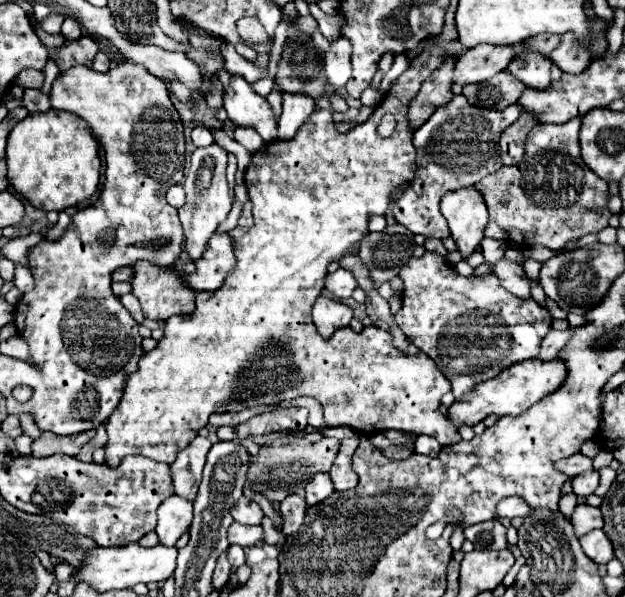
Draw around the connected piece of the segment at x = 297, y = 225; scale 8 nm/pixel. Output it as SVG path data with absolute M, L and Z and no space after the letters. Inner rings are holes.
M428 41L428 45L420 51L420 55L412 59L410 69L406 73L402 73L392 83L390 91L386 91L386 95L374 107L374 113L370 115L370 119L366 123L354 127L348 133L338 133L334 129L334 125L330 125L330 121L328 121L328 111L318 109L318 111L314 111L306 119L306 123L300 127L300 131L298 131L298 135L294 139L290 139L290 141L280 141L278 139L274 143L268 143L266 147L262 147L258 153L252 155L252 163L246 169L244 181L246 181L248 195L250 195L250 201L252 201L254 225L246 231L246 235L242 235L240 239L234 241L236 267L230 271L230 275L226 277L226 281L224 281L224 285L220 289L210 291L210 293L208 291L196 293L196 309L192 313L188 313L188 315L174 315L172 319L166 321L166 325L164 325L164 337L158 341L158 345L152 351L148 351L148 353L142 355L142 359L138 363L138 371L128 377L128 383L124 387L124 395L122 395L116 411L106 421L108 443L106 443L104 451L106 451L106 463L110 467L116 467L124 459L124 455L144 455L144 457L150 457L154 461L172 465L174 459L176 459L176 455L182 451L182 447L186 447L198 435L198 431L208 423L210 413L224 411L228 403L238 403L238 401L258 401L260 405L262 403L278 403L282 399L298 397L298 393L314 397L322 405L324 419L332 427L346 425L346 427L354 429L360 435L376 435L376 433L382 433L382 431L388 431L388 429L400 429L400 431L410 431L410 433L416 433L416 435L420 435L420 433L432 435L432 437L438 439L440 445L452 445L452 443L458 443L462 439L460 433L456 431L456 427L452 427L452 423L448 423L448 417L442 411L438 411L442 395L450 391L450 383L448 383L448 379L444 379L444 375L440 375L436 363L432 363L432 359L428 359L428 355L424 355L422 351L414 351L412 355L396 351L396 347L392 347L392 335L388 335L388 331L380 331L374 325L364 327L360 333L356 333L350 326L343 327L335 331L331 339L324 339L316 331L316 325L312 323L312 315L310 315L312 303L322 293L324 279L328 275L328 265L332 261L338 261L346 253L356 253L356 247L360 247L360 239L364 239L364 235L370 233L368 231L368 217L370 215L384 215L388 211L388 207L390 207L394 191L414 179L414 173L416 173L416 151L414 151L414 145L412 145L412 127L408 123L408 103L416 97L422 81L426 77L430 77L430 73L434 69L438 69L442 65L442 61L444 61L442 45L438 41ZM386 113L390 113L390 115L396 117L396 129L394 129L394 133L390 137L378 135L378 125L380 125L380 121L382 121L382 117Z

